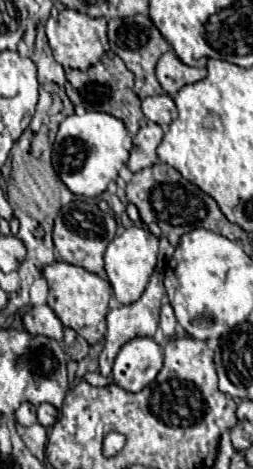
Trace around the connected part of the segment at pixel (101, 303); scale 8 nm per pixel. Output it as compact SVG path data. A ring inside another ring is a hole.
M53 262L45 266L43 276L49 282L49 308L57 314L57 318L63 322L63 326L73 328L77 334L81 334L89 344L97 344L105 334L105 314L109 310L109 296L111 296L111 284L81 268L67 262Z

